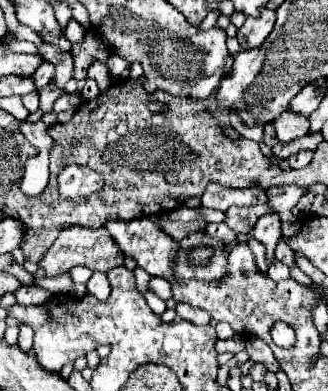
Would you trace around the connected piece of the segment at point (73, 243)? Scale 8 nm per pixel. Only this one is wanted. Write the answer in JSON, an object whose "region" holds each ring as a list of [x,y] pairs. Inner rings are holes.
{"region":[[[72,226],[62,230],[58,240],[52,244],[52,248],[44,254],[40,260],[40,268],[44,270],[44,276],[60,276],[66,274],[70,268],[82,264],[92,270],[106,273],[110,268],[124,264],[124,254],[118,250],[116,242],[110,238],[106,226],[100,228],[84,228],[84,226]]]}

